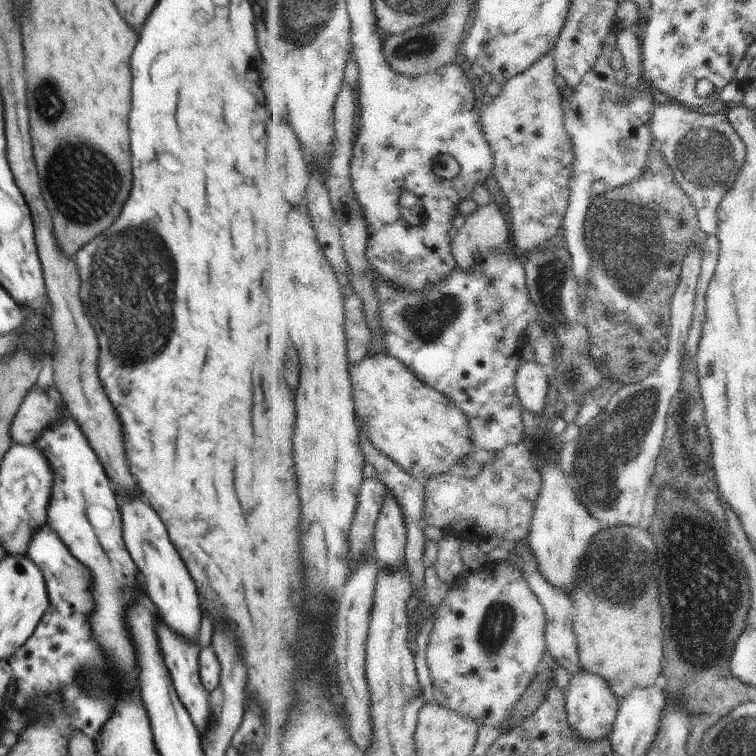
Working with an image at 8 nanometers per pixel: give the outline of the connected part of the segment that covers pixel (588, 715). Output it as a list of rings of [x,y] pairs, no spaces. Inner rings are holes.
[[[582,670],[578,676],[571,678],[571,683],[565,688],[565,693],[570,723],[572,728],[576,728],[580,738],[590,740],[590,742],[598,742],[598,740],[604,740],[614,733],[622,703],[602,674]]]

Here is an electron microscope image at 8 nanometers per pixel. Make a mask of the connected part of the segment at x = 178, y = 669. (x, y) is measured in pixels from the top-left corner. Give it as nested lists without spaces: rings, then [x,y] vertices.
[[[162,620],[156,622],[156,636],[158,636],[158,642],[160,642],[161,656],[163,657],[165,668],[169,670],[169,677],[174,685],[174,690],[180,702],[182,702],[192,717],[194,726],[199,734],[202,735],[211,723],[211,708],[209,705],[210,693],[204,688],[199,677],[199,652],[201,651],[201,646],[185,636],[178,636]]]

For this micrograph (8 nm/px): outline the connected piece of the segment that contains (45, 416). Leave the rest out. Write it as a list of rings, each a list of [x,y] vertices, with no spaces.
[[[34,388],[22,402],[12,422],[12,440],[16,444],[32,444],[44,426],[50,426],[60,416],[62,406],[56,402],[56,398],[46,394],[42,388]]]

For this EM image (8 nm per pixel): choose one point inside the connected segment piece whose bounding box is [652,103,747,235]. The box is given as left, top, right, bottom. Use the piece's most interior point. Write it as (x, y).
(706, 152)

